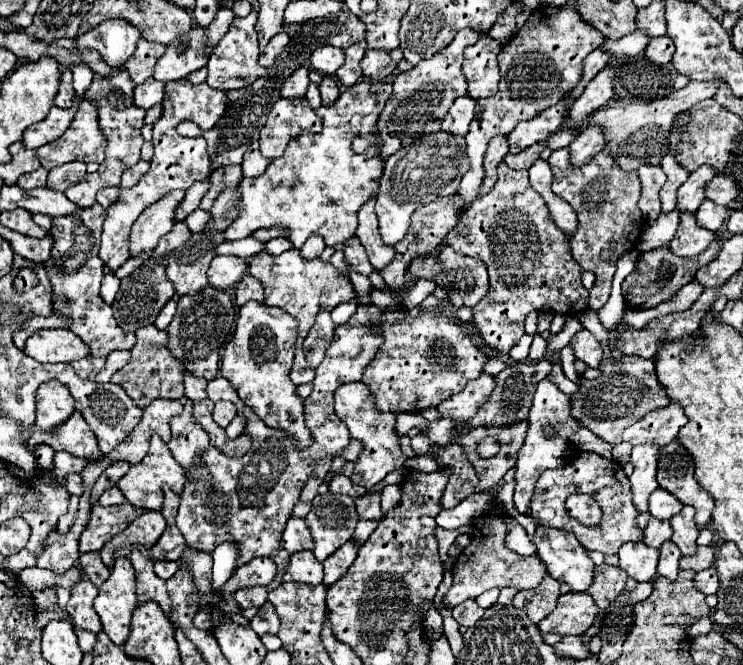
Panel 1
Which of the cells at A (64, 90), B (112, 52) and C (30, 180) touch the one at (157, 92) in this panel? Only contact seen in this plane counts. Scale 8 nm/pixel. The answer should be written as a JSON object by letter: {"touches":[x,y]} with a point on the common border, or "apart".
{"A":"apart","B":"apart","C":"apart"}

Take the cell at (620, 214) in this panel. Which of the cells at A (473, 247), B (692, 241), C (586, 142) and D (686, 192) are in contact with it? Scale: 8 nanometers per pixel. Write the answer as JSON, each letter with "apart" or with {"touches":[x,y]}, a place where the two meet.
{"A":{"touches":[573,257]},"B":"apart","C":{"touches":[584,164]},"D":"apart"}

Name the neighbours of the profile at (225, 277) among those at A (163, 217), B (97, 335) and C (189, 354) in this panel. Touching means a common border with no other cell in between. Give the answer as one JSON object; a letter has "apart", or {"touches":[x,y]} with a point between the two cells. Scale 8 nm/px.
{"A":"apart","B":"apart","C":{"touches":[219,288]}}

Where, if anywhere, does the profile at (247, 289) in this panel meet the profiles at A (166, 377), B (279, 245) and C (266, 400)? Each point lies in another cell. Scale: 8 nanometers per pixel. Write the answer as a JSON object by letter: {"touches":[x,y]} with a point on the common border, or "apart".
{"A":"apart","B":"apart","C":{"touches":[251,301]}}

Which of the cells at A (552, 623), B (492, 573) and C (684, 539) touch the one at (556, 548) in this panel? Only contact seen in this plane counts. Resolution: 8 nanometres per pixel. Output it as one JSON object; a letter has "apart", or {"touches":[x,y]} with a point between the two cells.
{"A":{"touches":[579,591]},"B":{"touches":[543,563]},"C":"apart"}

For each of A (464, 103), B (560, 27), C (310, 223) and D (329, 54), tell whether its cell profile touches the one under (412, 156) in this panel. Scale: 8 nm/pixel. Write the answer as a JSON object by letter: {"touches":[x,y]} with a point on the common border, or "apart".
{"A":{"touches":[452,134]},"B":{"touches":[467,165]},"C":{"touches":[380,178]},"D":"apart"}

